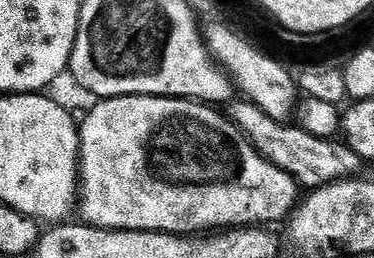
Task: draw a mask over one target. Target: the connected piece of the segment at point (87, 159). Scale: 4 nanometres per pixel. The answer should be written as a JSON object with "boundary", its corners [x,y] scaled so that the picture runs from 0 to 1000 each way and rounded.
{"boundary":[[[297,372],[251,403],[211,481],[214,849],[251,884],[537,907],[615,876],[730,876],[719,868],[754,864],[799,787],[799,721],[778,674],[714,628],[578,415],[460,372]]]}

